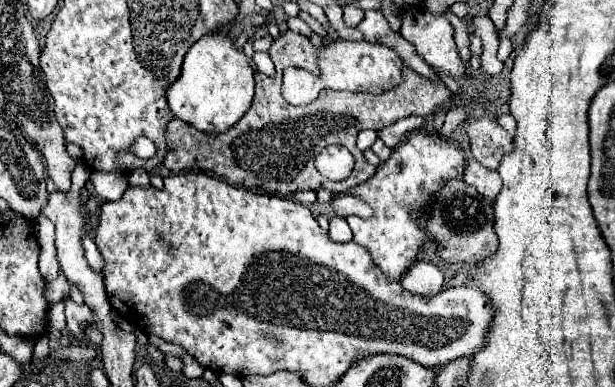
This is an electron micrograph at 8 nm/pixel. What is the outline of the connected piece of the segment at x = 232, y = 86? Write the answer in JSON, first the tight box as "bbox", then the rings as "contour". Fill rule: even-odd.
{"bbox":[168,32,254,132],"contour":[[[210,32],[202,36],[184,56],[182,72],[178,80],[168,88],[168,104],[176,118],[186,120],[194,128],[202,132],[226,132],[232,124],[236,124],[242,114],[250,108],[252,96],[254,96],[254,72],[248,64],[246,54],[234,44],[234,40],[224,32]]]}

